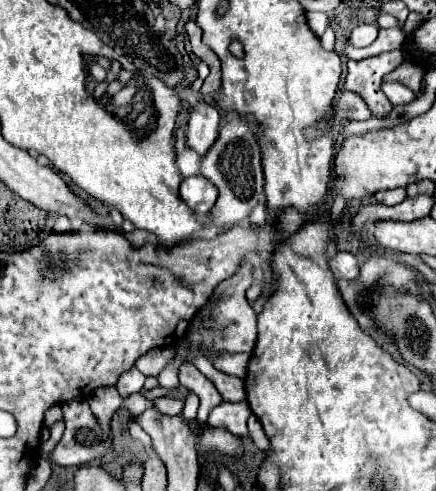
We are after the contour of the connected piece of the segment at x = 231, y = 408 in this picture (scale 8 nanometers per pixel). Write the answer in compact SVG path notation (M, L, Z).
M246 400L242 402L222 402L220 406L216 406L210 416L208 416L208 424L210 426L220 426L220 428L228 428L228 432L232 432L234 436L240 438L250 438L248 428L246 428L246 420L252 414L250 406Z

